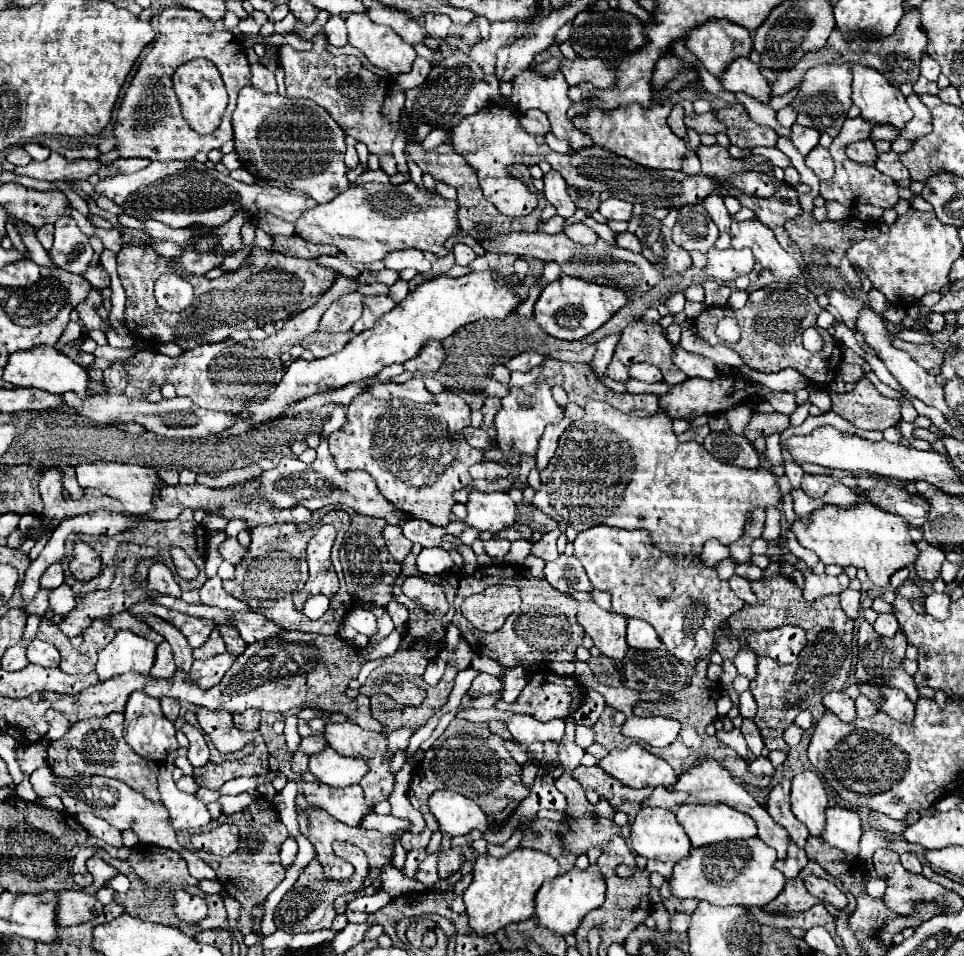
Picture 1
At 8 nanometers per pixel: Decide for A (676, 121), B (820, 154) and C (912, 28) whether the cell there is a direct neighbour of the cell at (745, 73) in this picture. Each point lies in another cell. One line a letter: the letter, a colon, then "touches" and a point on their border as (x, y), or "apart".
A: apart
B: apart
C: touches (770, 90)

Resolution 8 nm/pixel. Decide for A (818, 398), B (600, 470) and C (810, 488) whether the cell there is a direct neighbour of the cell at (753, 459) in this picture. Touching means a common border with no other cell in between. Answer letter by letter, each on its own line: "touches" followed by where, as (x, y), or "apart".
A: apart
B: touches (725, 462)
C: apart

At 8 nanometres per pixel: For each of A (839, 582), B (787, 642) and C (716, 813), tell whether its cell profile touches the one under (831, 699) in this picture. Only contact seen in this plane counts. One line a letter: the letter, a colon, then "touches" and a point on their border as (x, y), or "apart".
A: apart
B: apart
C: apart

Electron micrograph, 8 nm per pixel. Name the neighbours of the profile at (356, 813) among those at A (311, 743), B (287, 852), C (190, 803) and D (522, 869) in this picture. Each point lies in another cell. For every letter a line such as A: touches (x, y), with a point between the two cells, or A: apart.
A: apart
B: apart
C: apart
D: apart

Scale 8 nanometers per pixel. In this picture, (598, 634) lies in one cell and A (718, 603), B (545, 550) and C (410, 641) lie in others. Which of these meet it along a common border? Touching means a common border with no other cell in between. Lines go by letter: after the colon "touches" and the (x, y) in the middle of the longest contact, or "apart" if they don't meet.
A: touches (621, 613)
B: apart
C: apart

